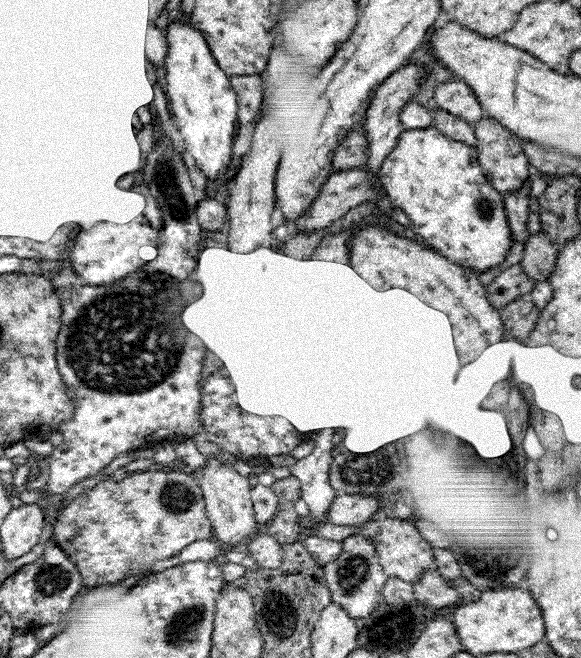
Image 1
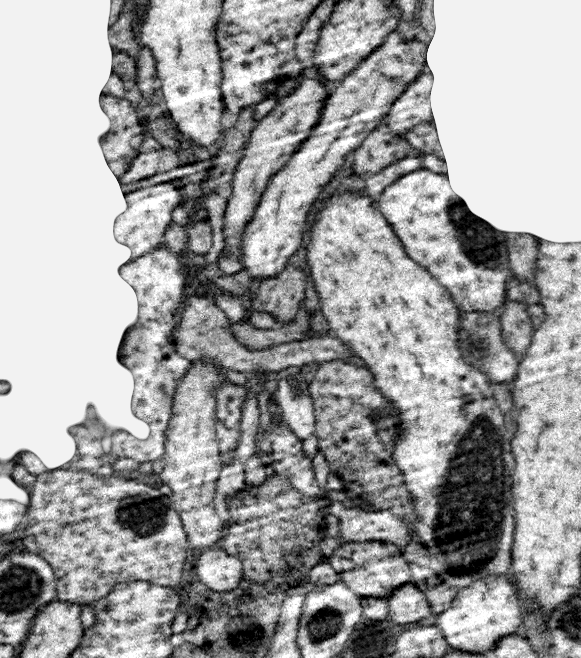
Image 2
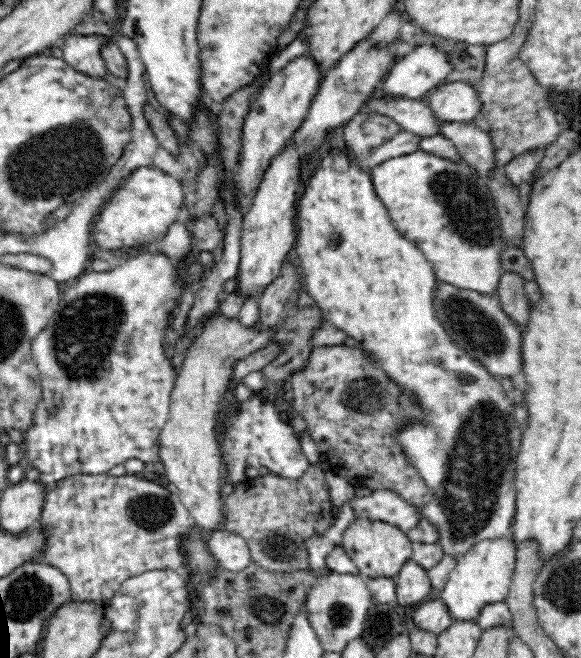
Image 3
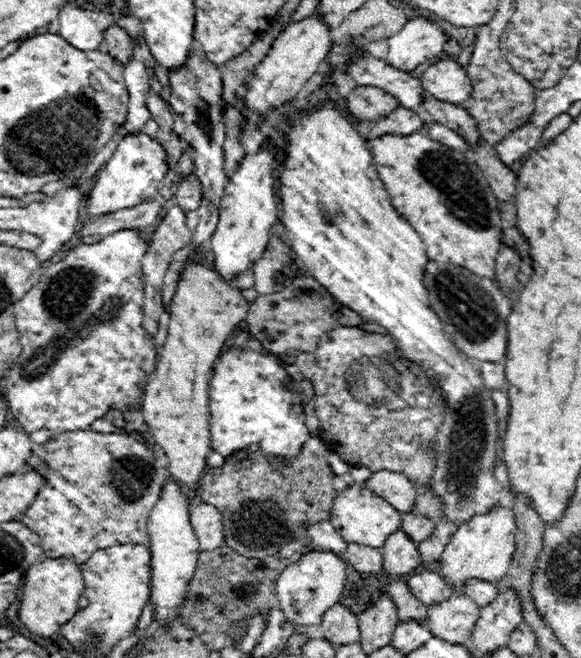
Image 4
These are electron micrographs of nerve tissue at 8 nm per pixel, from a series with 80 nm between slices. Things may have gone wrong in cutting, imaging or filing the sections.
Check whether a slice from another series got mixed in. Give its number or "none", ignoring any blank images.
none

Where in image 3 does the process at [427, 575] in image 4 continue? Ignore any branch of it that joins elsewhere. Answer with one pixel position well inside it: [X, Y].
[436, 616]

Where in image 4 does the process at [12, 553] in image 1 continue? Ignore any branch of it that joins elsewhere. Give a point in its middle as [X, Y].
[6, 451]

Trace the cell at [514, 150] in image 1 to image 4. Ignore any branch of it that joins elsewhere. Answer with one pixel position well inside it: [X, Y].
[457, 118]

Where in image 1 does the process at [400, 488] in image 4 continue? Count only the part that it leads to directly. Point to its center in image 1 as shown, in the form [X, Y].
[352, 509]

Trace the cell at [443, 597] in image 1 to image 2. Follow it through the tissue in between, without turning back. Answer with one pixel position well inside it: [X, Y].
[407, 605]

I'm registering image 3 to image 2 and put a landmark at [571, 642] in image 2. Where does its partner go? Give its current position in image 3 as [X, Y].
[558, 612]

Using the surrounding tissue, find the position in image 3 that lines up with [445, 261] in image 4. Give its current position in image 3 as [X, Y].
[447, 277]

